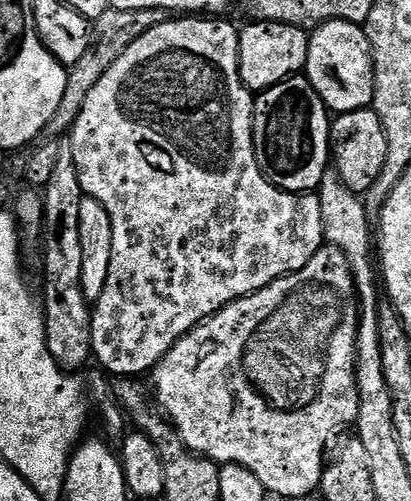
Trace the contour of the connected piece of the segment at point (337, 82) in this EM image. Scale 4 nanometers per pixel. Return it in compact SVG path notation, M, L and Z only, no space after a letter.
M339 20L327 21L311 30L306 76L333 114L369 108L374 95L374 62L367 32L359 24Z

